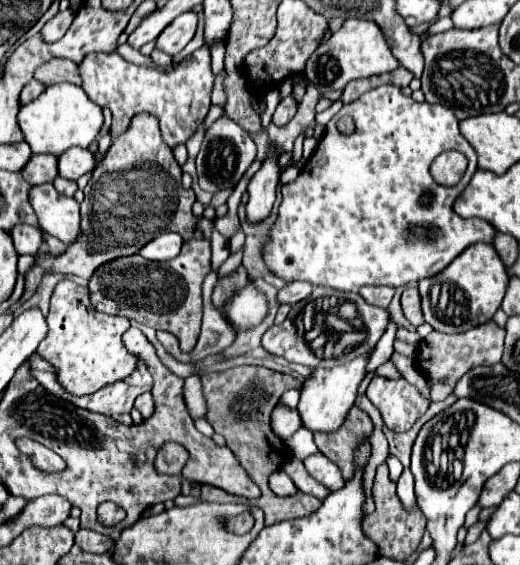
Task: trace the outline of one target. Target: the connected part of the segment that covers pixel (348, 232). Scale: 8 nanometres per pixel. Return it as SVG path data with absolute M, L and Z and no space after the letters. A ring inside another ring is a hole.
M381 85L377 89L371 89L367 93L363 93L359 99L355 99L353 103L349 105L343 105L343 109L327 123L327 131L323 135L323 139L319 141L315 153L309 157L309 161L303 165L301 169L301 175L293 181L293 183L287 183L283 185L281 193L283 193L283 203L279 207L279 217L271 229L271 241L267 243L265 247L265 263L271 267L271 271L285 279L287 283L289 281L309 281L313 285L323 285L323 287L333 287L333 289L339 289L339 291L359 291L363 285L389 285L389 287L401 287L401 285L409 285L409 283L417 283L419 279L425 279L425 277L433 277L437 275L439 271L443 271L465 247L473 245L473 243L491 243L493 237L497 235L497 229L493 229L493 225L489 225L487 221L479 218L461 219L455 211L453 211L453 201L459 197L459 193L467 187L467 183L471 181L473 173L477 171L477 153L475 149L465 141L465 137L459 133L459 121L457 117L453 115L451 109L445 109L443 105L429 105L427 101L425 103L417 103L413 101L411 97L405 97L401 93L399 87L395 85ZM343 115L351 115L353 121L355 121L355 133L353 135L341 135L335 127L335 123L343 117ZM443 151L461 151L467 159L469 159L469 165L467 165L467 171L463 175L463 179L453 185L453 187L445 187L445 185L439 185L433 181L431 173L429 173L429 167L433 163L433 159L443 153ZM423 193L431 193L433 195L433 201L429 207L423 207L419 203L419 197Z

